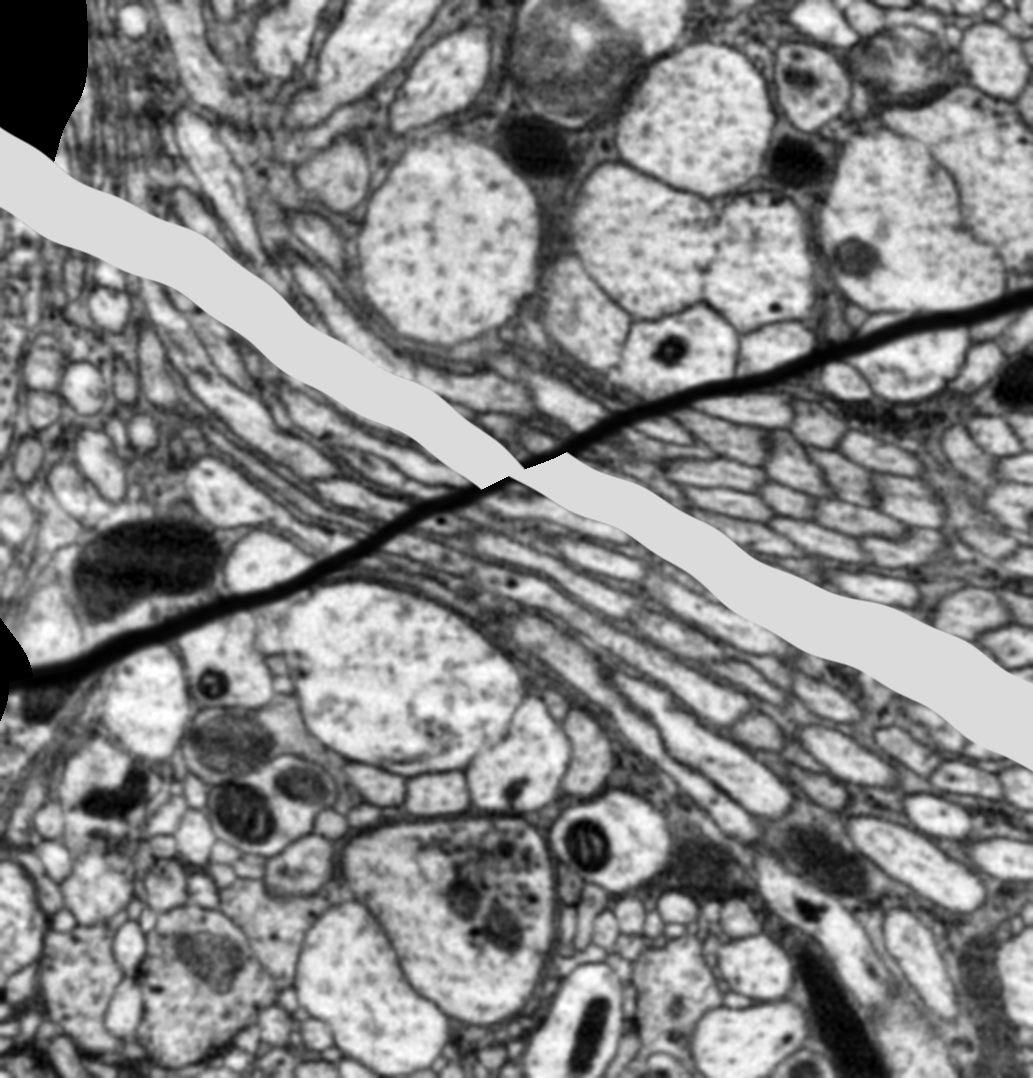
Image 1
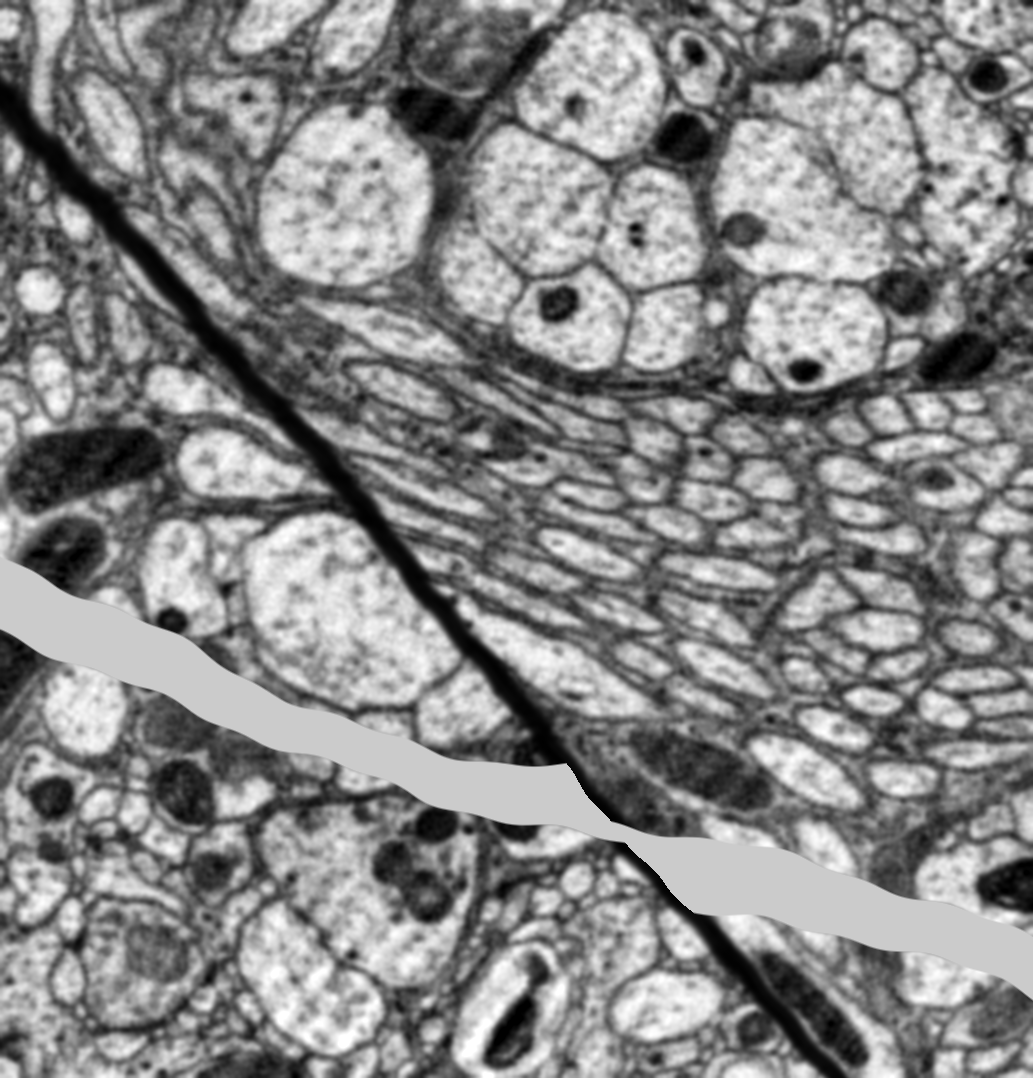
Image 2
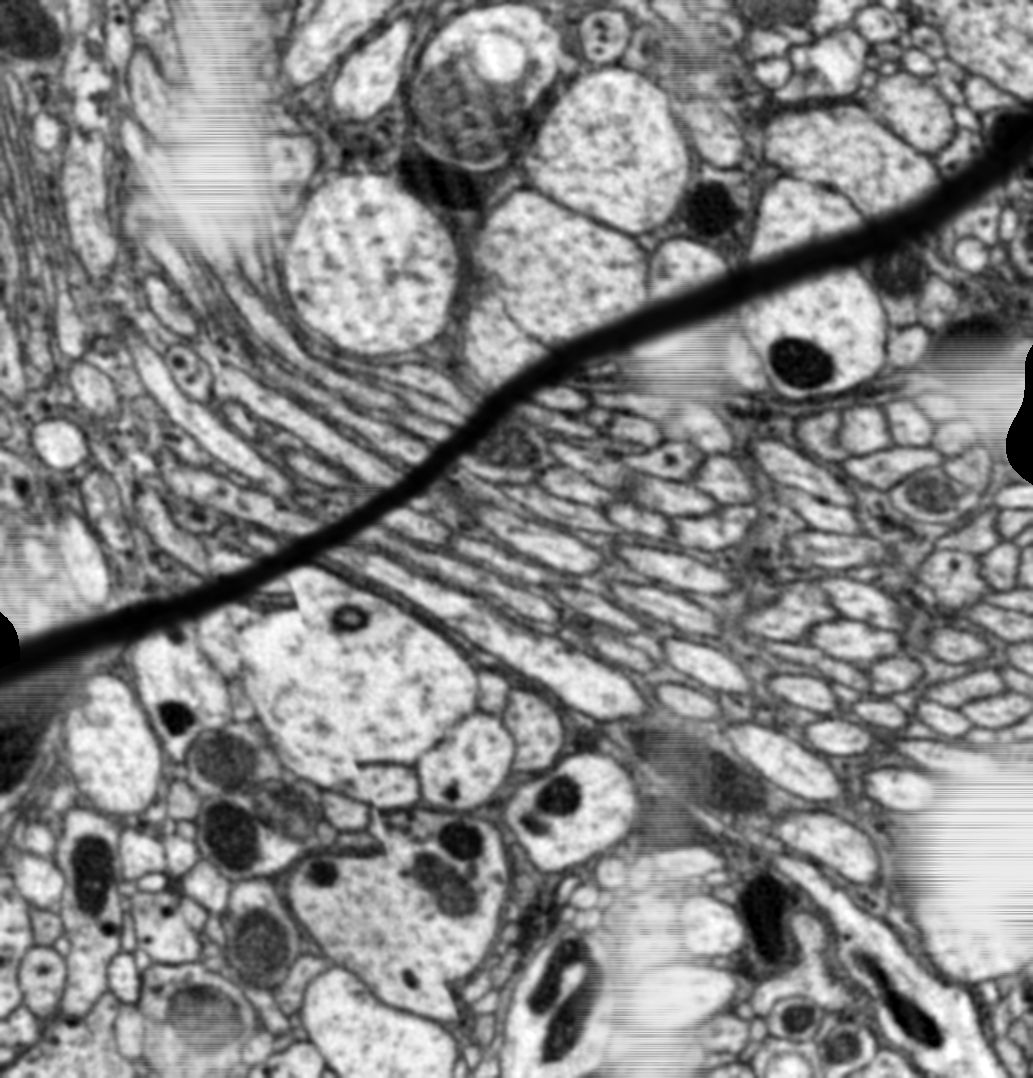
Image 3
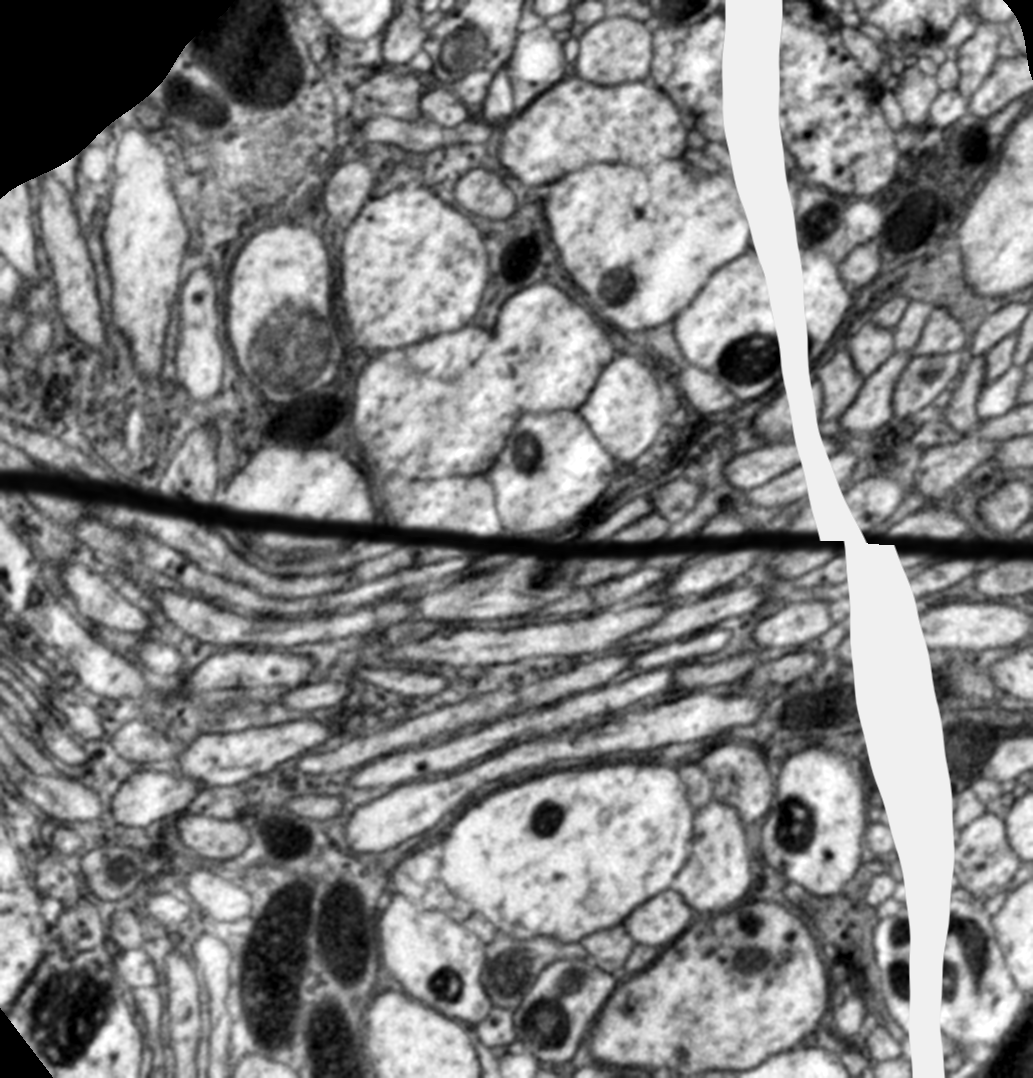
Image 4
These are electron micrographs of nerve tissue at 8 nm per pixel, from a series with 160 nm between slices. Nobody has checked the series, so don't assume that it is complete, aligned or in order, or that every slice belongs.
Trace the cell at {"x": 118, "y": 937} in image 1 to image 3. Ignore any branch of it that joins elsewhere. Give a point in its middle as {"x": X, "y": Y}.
{"x": 124, "y": 976}

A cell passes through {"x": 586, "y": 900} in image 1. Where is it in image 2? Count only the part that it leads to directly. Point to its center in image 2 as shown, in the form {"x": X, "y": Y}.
{"x": 517, "y": 899}

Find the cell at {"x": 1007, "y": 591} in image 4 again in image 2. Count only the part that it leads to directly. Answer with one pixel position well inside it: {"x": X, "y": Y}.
{"x": 822, "y": 723}

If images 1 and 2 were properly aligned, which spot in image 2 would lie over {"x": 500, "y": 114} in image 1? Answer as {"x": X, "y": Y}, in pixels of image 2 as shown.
{"x": 394, "y": 85}

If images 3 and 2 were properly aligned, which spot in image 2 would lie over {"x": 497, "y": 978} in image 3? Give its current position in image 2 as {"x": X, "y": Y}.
{"x": 451, "y": 978}

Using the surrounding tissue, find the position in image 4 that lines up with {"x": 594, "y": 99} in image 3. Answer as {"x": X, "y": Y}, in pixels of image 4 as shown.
{"x": 376, "y": 247}

